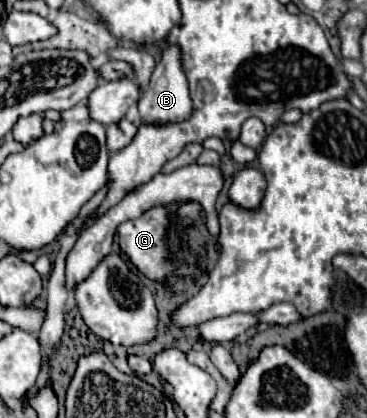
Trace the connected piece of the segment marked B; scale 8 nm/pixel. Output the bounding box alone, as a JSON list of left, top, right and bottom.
[139,45,191,123]

